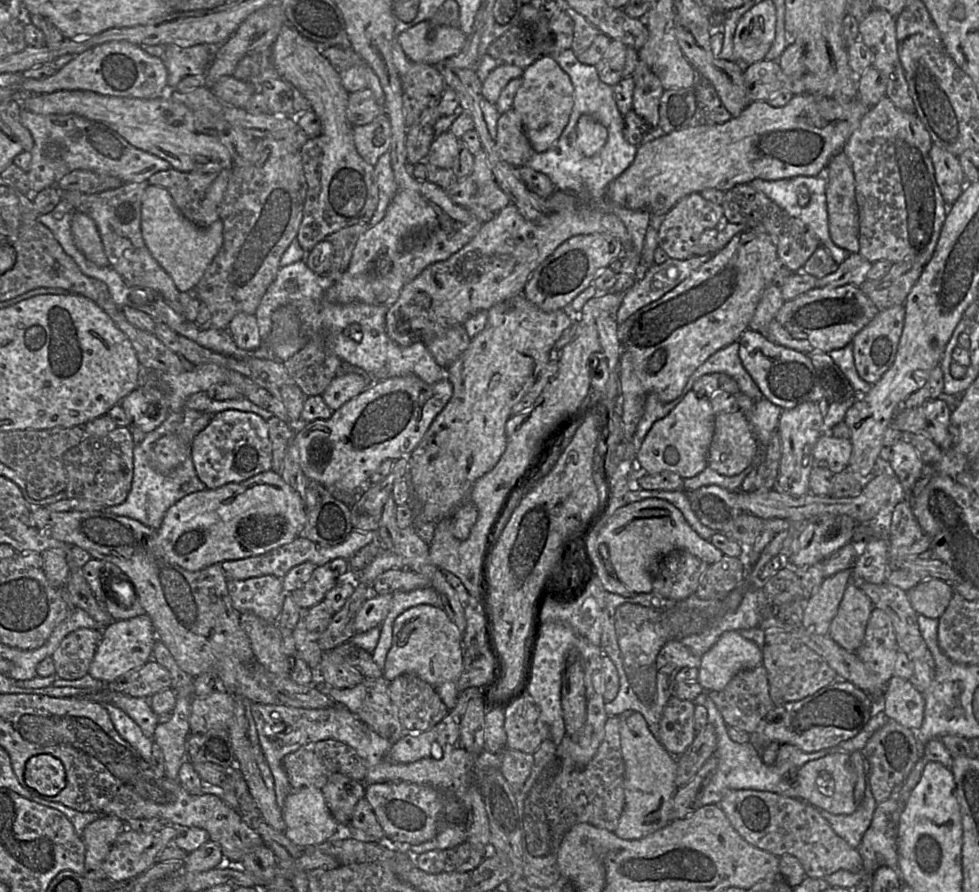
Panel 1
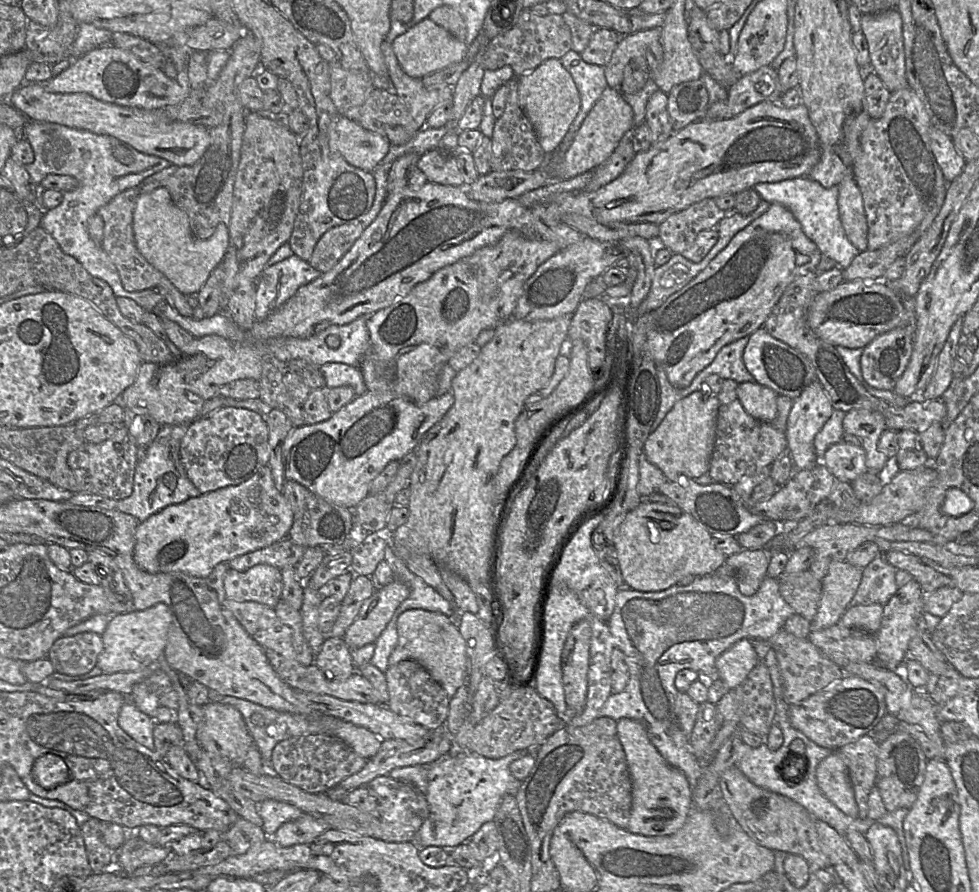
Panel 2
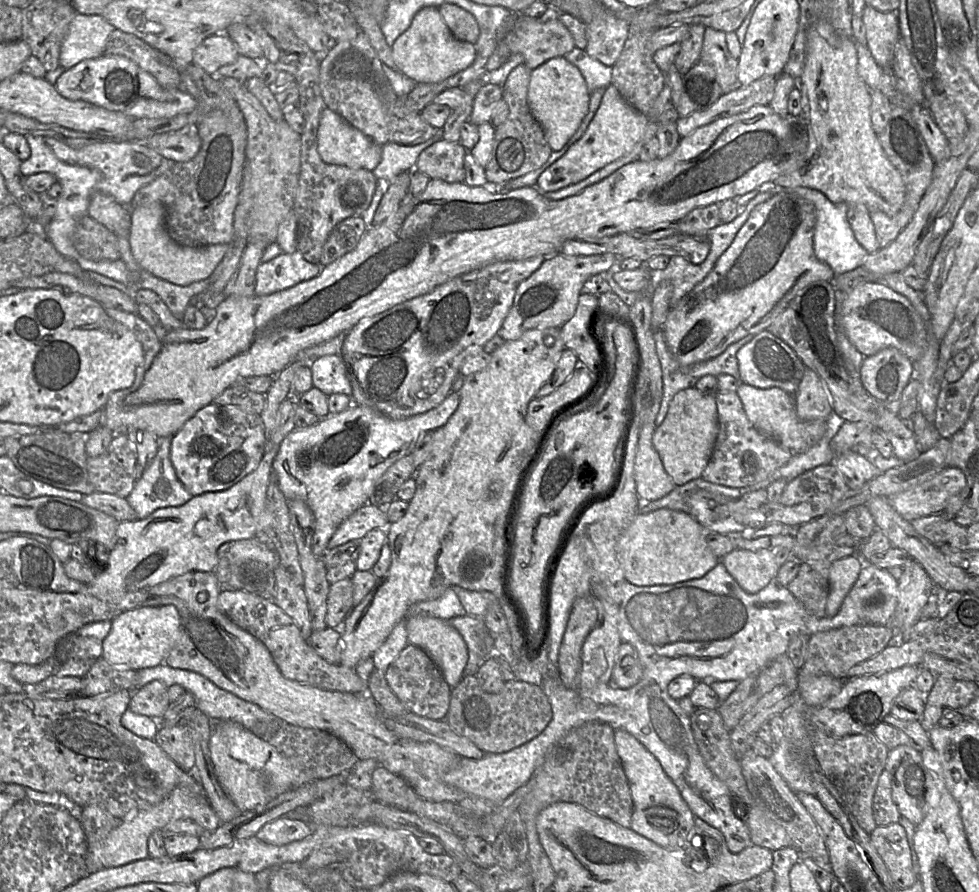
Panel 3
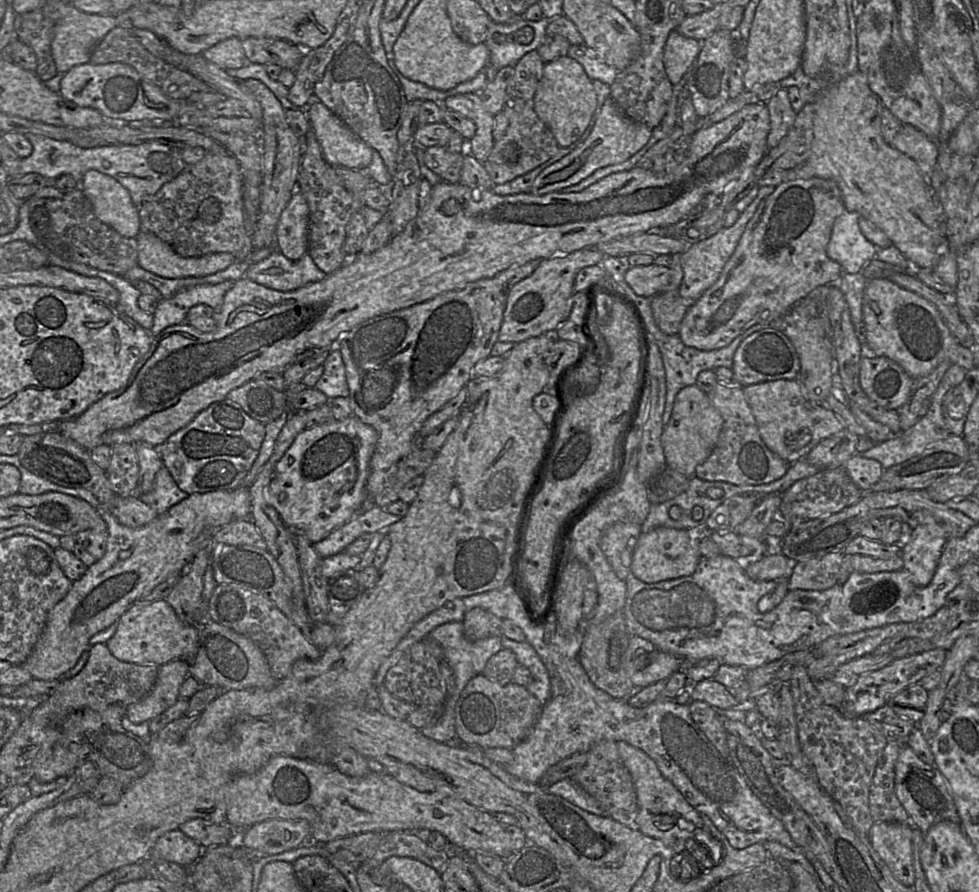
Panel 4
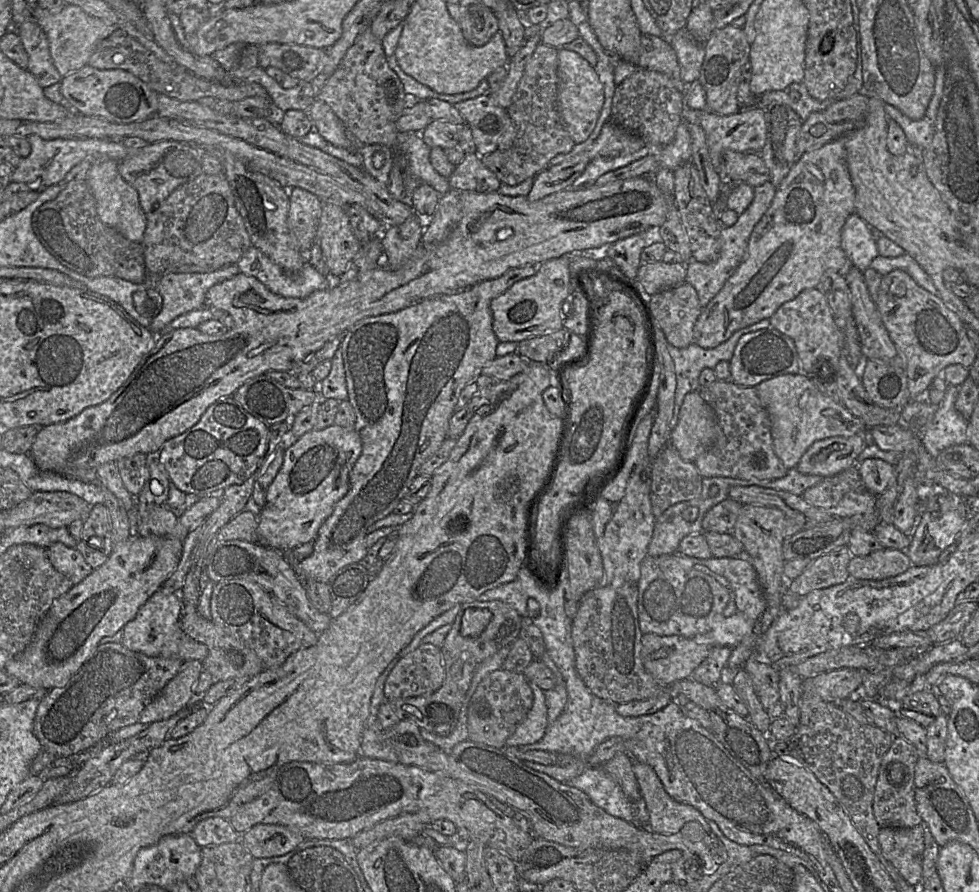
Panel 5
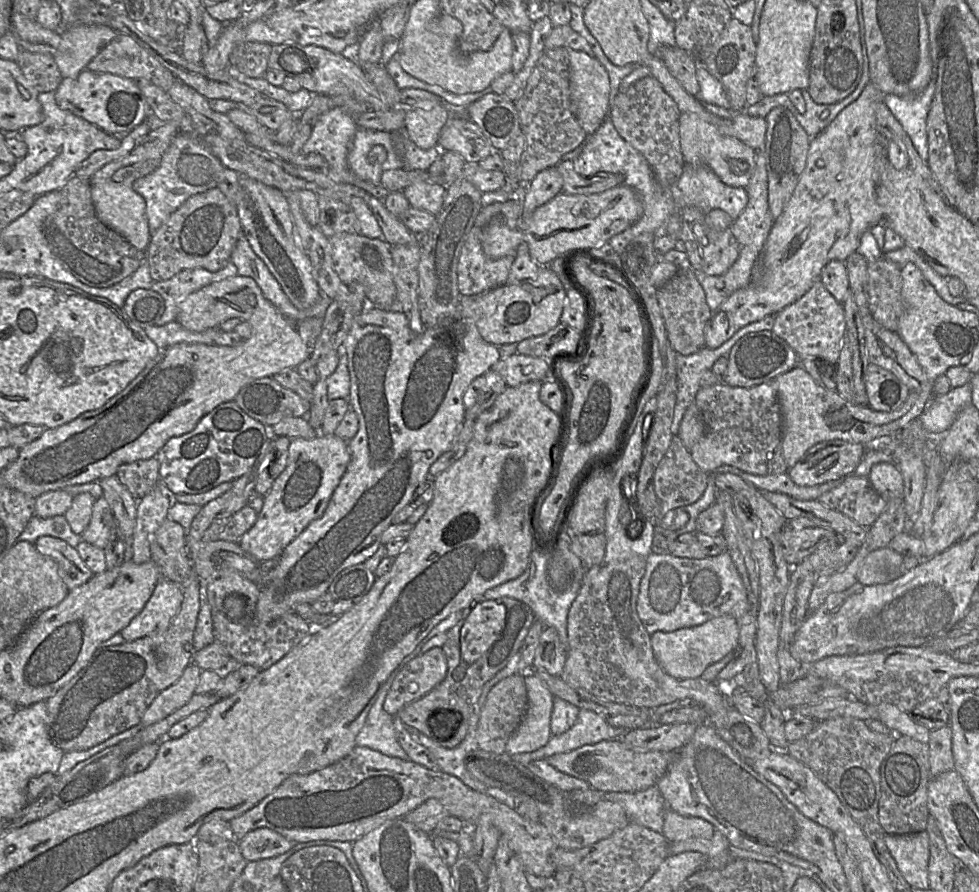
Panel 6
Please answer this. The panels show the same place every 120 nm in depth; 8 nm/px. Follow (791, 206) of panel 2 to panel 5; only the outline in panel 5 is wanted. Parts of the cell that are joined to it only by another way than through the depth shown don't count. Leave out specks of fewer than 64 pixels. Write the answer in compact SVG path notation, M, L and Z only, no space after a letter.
M851 214L841 231L841 247L853 266L864 272L879 253L869 225L857 214Z

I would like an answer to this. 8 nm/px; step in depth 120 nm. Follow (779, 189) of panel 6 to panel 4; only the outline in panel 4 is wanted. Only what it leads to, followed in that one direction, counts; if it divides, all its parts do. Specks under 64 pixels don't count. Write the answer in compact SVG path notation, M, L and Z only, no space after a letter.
M778 87L775 94L766 102L770 119L767 136L769 149L776 147L795 121L794 112L788 98L788 90Z

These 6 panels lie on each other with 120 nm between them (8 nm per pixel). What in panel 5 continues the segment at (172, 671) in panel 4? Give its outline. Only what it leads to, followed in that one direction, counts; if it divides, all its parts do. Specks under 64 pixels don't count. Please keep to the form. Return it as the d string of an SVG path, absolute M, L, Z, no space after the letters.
M198 660L183 661L178 673L145 707L139 723L149 725L170 718L187 708L194 700L193 687L203 671Z

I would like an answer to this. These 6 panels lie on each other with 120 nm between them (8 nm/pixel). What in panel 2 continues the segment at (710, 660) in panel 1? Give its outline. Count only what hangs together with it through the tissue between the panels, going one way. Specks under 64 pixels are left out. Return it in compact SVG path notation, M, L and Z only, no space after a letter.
M740 639L723 652L715 666L719 679L729 688L741 684L751 670L758 664L758 656L750 639Z

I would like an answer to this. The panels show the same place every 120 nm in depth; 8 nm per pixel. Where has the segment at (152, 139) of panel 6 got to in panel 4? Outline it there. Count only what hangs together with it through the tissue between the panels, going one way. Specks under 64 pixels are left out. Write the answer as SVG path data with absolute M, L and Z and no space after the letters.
M88 170L80 183L97 219L126 238L140 233L139 211L129 191L113 177L97 170Z

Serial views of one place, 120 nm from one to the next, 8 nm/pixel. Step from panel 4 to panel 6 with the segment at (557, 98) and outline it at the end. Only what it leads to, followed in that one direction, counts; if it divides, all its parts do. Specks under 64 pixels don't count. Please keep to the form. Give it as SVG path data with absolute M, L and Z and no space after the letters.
M569 49L569 61L572 112L587 135L592 135L609 117L609 75L595 57L583 51Z

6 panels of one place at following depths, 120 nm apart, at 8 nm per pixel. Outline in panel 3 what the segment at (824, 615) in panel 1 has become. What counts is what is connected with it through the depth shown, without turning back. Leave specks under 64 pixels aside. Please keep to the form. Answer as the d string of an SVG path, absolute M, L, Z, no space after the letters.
M858 555L847 556L833 561L827 568L829 592L825 606L825 616L835 616L858 579L864 562Z

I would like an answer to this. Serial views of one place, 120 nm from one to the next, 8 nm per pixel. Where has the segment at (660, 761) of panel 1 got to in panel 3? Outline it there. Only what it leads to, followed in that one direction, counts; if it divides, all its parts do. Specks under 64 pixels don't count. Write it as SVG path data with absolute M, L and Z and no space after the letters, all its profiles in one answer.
M615 730L615 745L628 779L633 814L630 829L668 850L688 850L695 835L696 817L659 761L629 732Z

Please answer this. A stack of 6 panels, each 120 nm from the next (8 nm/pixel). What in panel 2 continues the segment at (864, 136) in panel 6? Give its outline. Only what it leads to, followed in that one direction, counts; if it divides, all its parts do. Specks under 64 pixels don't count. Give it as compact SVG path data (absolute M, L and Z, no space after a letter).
M771 204L764 214L752 221L744 229L737 232L729 244L721 252L719 252L685 287L671 295L659 308L649 313L649 324L647 329L647 345L649 354L656 365L665 371L667 378L673 387L678 389L686 388L691 384L695 376L714 360L717 353L725 345L745 336L749 337L749 335L761 328L787 286L798 277L812 272L816 273L821 257L822 253L805 235L800 223L794 217L792 212L781 204Z

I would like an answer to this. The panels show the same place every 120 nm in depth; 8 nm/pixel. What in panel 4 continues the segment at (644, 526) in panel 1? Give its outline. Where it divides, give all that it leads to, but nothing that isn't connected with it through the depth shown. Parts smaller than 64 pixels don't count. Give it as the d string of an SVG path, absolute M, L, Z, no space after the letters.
M658 527L641 533L634 547L630 566L633 575L645 583L657 583L692 575L701 555L695 548L694 533L667 527Z

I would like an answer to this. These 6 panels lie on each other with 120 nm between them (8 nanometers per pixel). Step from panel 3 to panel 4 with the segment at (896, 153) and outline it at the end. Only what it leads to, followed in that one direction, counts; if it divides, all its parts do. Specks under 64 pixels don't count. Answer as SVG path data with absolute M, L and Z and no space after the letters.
M901 124L890 145L913 159L928 180L939 153L939 146L935 140L929 139L910 124Z

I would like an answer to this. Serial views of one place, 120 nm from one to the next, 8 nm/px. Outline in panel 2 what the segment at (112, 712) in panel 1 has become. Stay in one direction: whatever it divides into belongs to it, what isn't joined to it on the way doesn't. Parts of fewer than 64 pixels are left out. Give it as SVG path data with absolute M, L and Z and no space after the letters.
M127 701L118 715L119 726L135 741L154 750L153 730L156 721Z

